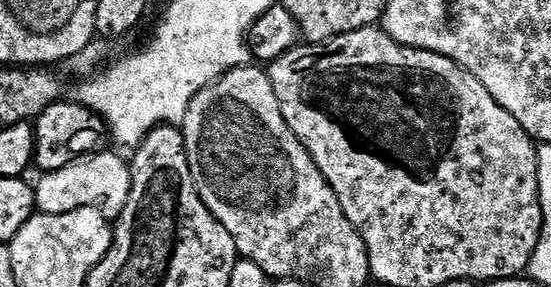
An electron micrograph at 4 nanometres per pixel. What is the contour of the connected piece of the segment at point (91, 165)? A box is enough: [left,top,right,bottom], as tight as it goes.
[35,151,132,219]

